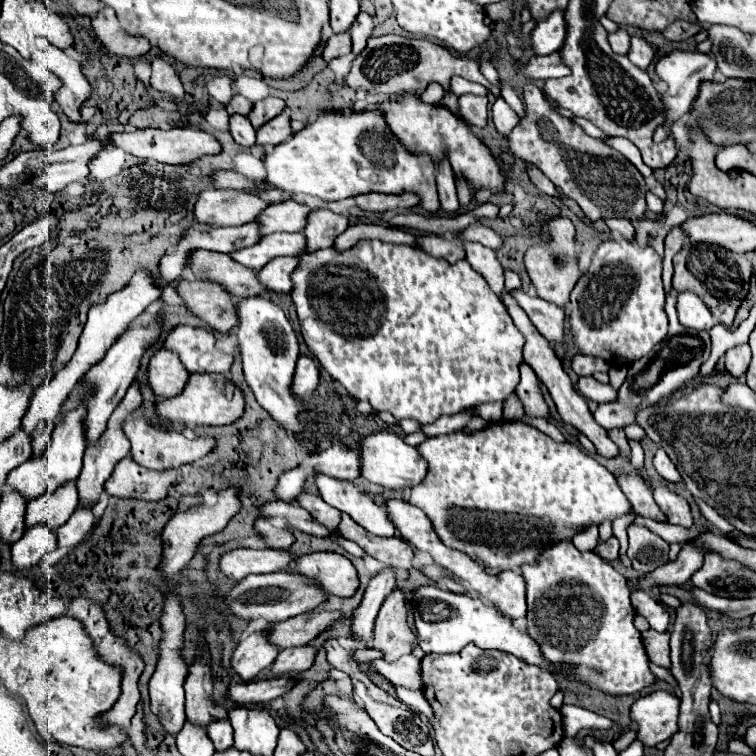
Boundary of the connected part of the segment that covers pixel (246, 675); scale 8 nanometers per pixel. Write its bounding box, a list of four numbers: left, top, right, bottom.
[230,632,280,682]

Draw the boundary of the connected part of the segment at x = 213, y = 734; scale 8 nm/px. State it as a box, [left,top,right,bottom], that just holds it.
[208,720,232,752]

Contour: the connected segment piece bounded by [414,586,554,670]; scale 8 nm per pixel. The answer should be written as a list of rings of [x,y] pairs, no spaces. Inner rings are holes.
[[[420,586],[414,590],[414,596],[420,594],[420,606],[414,610],[414,624],[416,624],[416,638],[420,640],[420,648],[426,654],[448,654],[460,652],[466,644],[476,642],[480,648],[498,648],[510,652],[530,664],[546,666],[548,670],[554,668],[548,660],[544,660],[540,646],[530,640],[528,634],[518,632],[508,618],[504,618],[492,604],[484,604],[482,598],[470,598],[466,594],[454,594],[448,590],[440,590],[438,586]]]

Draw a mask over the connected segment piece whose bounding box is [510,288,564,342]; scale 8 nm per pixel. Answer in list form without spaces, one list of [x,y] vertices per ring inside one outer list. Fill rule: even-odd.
[[[520,288],[512,290],[510,294],[520,304],[520,308],[528,314],[530,322],[538,328],[538,332],[546,340],[558,342],[562,338],[562,330],[564,330],[564,310],[562,308],[558,308],[538,296],[528,296]]]

